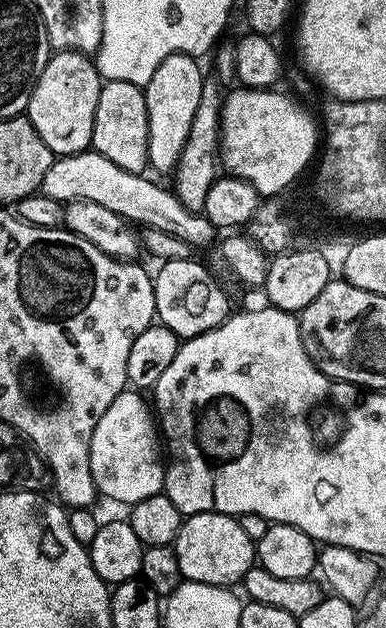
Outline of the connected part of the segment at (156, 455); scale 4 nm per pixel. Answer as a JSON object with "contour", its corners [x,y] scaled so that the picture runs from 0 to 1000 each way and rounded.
{"contour":[[[363,623],[311,626],[306,635],[295,635],[295,642],[285,642],[285,648],[275,651],[275,661],[254,667],[254,680],[244,680],[244,693],[233,699],[233,756],[244,756],[251,787],[262,793],[313,798],[324,807],[355,804],[368,795],[389,795],[389,788],[425,782],[430,728],[409,707],[409,670],[399,662],[396,646],[386,640],[381,645],[373,632],[376,627]]]}

